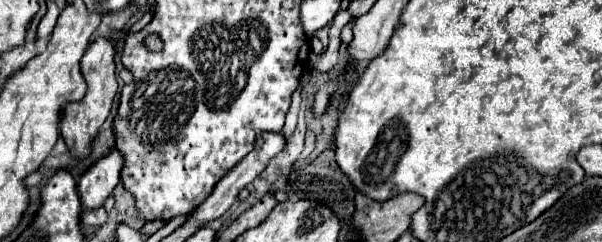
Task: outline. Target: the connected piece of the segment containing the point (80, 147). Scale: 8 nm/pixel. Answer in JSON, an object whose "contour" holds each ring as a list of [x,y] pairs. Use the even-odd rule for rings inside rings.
{"contour":[[[96,38],[86,54],[82,56],[80,60],[80,70],[82,70],[82,76],[88,84],[88,90],[86,90],[86,96],[78,102],[78,104],[68,104],[64,108],[64,118],[60,120],[60,134],[66,142],[66,148],[70,150],[70,154],[76,158],[76,160],[82,160],[82,158],[88,158],[90,156],[90,148],[92,148],[92,140],[94,136],[98,134],[100,126],[104,124],[110,108],[112,108],[112,100],[116,96],[116,90],[118,90],[118,82],[116,82],[116,64],[114,64],[114,46],[108,38]]]}

